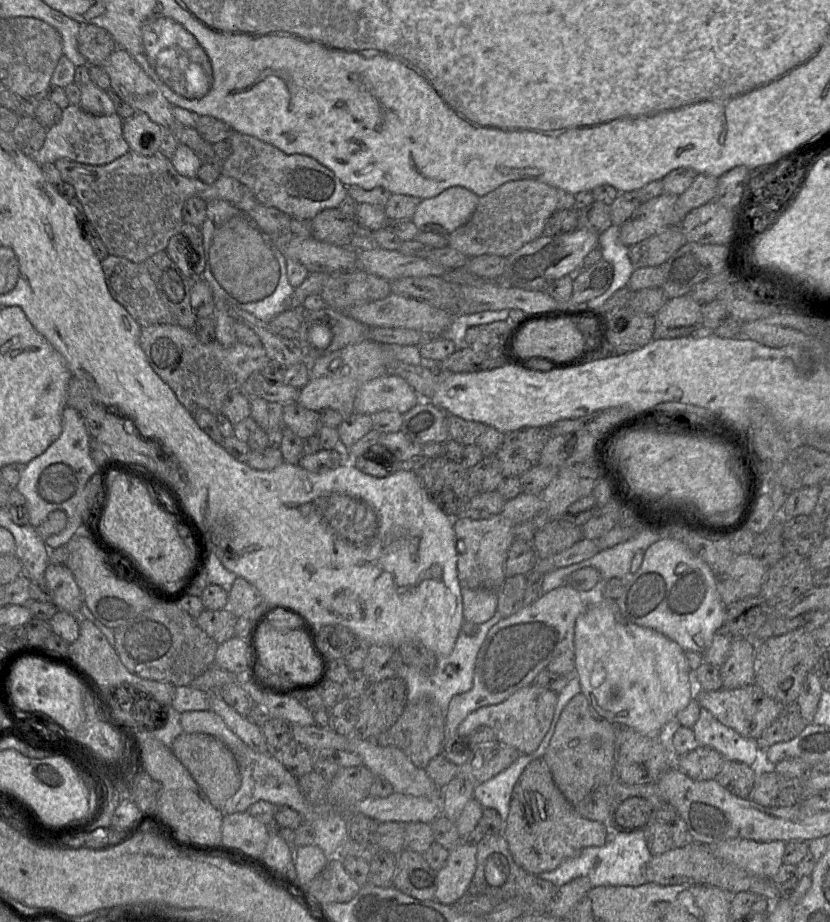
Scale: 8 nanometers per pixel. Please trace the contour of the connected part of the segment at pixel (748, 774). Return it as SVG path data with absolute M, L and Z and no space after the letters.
M726 761L715 780L732 794L748 799L758 772L759 768L738 761Z

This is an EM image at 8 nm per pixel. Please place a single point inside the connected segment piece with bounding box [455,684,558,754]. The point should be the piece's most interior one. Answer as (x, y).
(521, 721)

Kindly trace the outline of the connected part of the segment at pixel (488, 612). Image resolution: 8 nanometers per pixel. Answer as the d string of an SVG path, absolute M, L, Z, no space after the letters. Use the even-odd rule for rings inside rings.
M462 588L464 619L475 624L489 620L498 606L497 590Z

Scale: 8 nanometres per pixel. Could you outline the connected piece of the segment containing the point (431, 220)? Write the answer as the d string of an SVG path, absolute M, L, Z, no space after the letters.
M462 186L449 187L437 196L422 199L411 221L420 231L449 235L469 220L479 198L477 194Z

